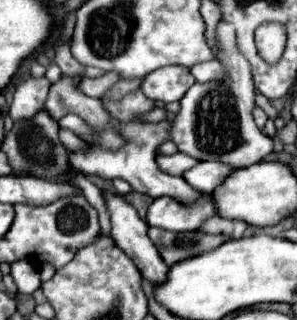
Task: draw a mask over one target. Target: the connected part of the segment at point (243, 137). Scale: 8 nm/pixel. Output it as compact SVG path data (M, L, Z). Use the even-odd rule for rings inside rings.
M220 20L214 34L216 34L214 54L216 54L216 60L224 66L224 78L212 80L208 84L198 82L184 94L184 98L180 100L182 108L180 108L178 116L172 120L174 122L172 142L178 146L180 152L184 152L184 154L188 154L196 160L218 160L218 162L230 164L232 168L246 168L246 166L252 166L256 162L262 162L268 154L272 154L274 152L274 142L272 142L272 138L262 134L258 130L258 126L254 124L252 110L256 108L256 90L254 90L252 74L250 74L250 64L242 56L242 52L236 48L234 26L226 20Z

